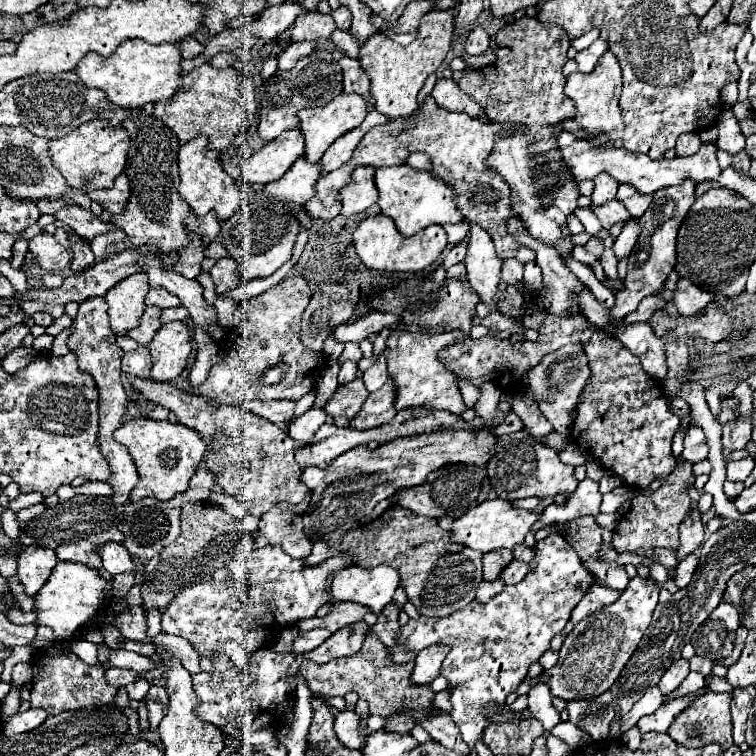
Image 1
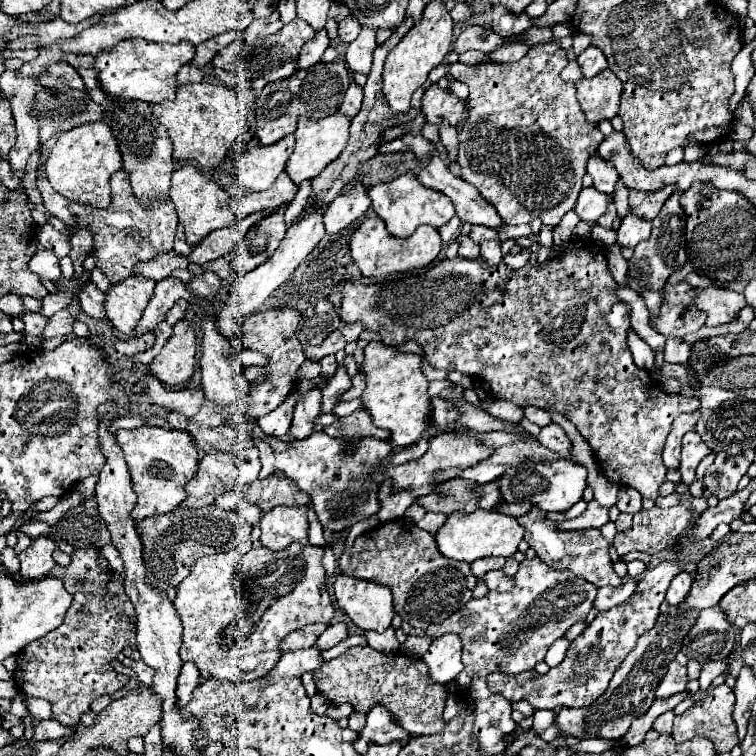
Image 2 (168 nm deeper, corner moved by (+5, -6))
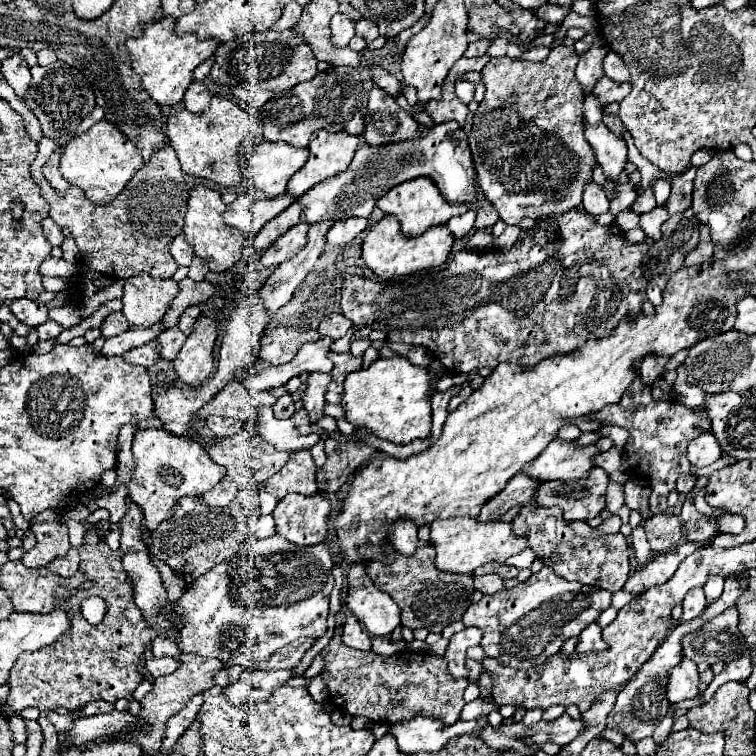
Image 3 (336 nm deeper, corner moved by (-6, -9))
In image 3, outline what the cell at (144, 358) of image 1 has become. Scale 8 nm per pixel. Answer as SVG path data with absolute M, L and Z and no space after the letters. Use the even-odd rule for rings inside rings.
M233 381L199 411L199 417L205 419L207 415L221 415L221 417L233 417L239 421L259 419L259 407L263 405L273 407L275 401L277 397L271 395L269 391L249 393L239 381Z

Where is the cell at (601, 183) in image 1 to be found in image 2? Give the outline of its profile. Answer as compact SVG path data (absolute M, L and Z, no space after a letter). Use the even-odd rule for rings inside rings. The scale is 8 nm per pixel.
M596 154L588 160L588 166L586 166L586 172L592 176L594 180L594 188L604 192L604 194L614 194L614 188L616 188L616 182L618 182L618 172L616 168L612 168L612 164L600 160Z

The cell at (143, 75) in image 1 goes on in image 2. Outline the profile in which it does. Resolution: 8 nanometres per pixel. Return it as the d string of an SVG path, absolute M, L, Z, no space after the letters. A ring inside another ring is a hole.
M142 38L122 40L112 50L100 52L96 56L94 68L98 70L100 88L114 96L124 100L142 100L148 104L158 104L164 100L174 100L178 82L176 72L182 64L188 64L194 58L194 46L180 42L180 44L158 44L148 42Z

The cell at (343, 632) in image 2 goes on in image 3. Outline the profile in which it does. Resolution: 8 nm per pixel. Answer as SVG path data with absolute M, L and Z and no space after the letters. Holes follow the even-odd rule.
M349 613L343 625L343 643L361 651L371 651L371 637L367 631L363 631L361 623Z

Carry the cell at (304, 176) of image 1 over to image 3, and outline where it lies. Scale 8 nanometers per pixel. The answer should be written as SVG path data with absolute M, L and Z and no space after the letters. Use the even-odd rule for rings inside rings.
M245 193L239 195L231 205L227 205L227 213L223 215L223 221L229 227L241 229L245 235L249 235L249 239L253 239L253 235L257 235L267 221L277 217L291 203L293 197L289 193L275 199L259 199L259 201L251 201L251 197L247 199Z

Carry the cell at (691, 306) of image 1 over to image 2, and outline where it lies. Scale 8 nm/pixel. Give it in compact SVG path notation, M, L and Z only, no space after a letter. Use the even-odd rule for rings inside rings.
M696 288L696 308L700 308L700 312L706 312L706 326L720 326L736 320L744 304L744 296L730 288Z

